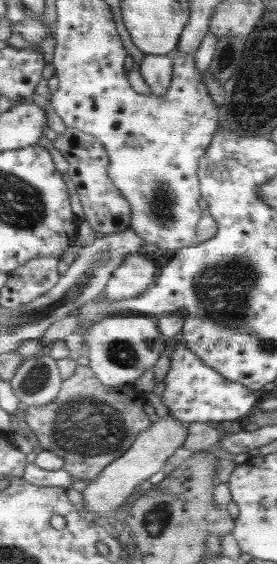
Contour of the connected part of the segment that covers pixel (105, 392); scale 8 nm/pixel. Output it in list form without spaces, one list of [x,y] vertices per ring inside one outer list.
[[[77,366],[70,378],[62,381],[60,390],[46,406],[28,406],[25,408],[24,420],[29,430],[33,430],[42,449],[50,450],[64,459],[63,470],[75,480],[86,482],[100,476],[109,464],[124,455],[132,446],[138,433],[148,429],[152,422],[144,412],[147,395],[135,390],[133,385],[108,386],[92,372],[88,366]]]

